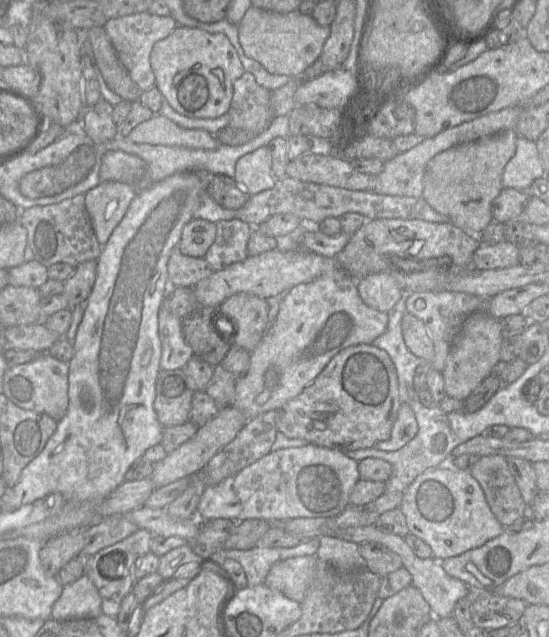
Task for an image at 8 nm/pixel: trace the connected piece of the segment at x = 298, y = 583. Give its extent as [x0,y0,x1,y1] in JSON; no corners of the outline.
[264,556,316,603]

